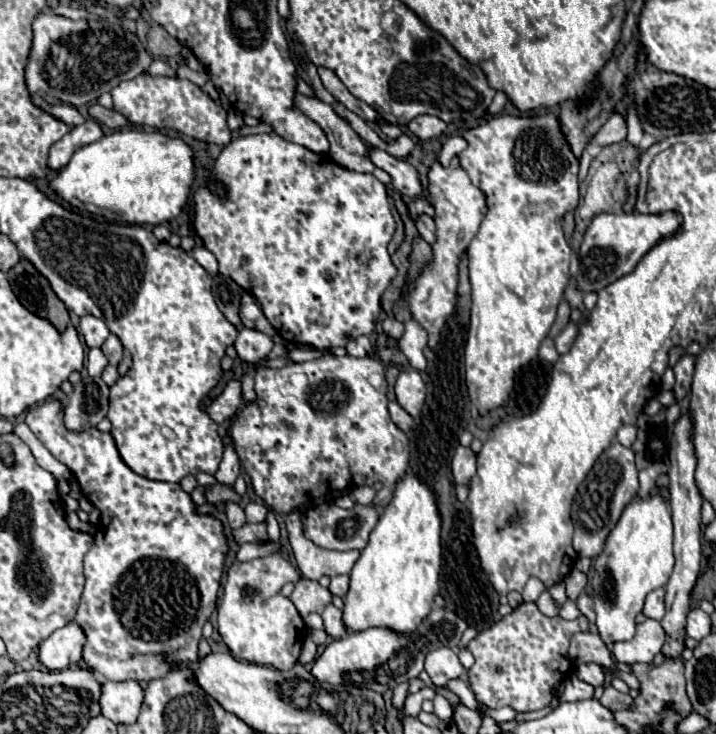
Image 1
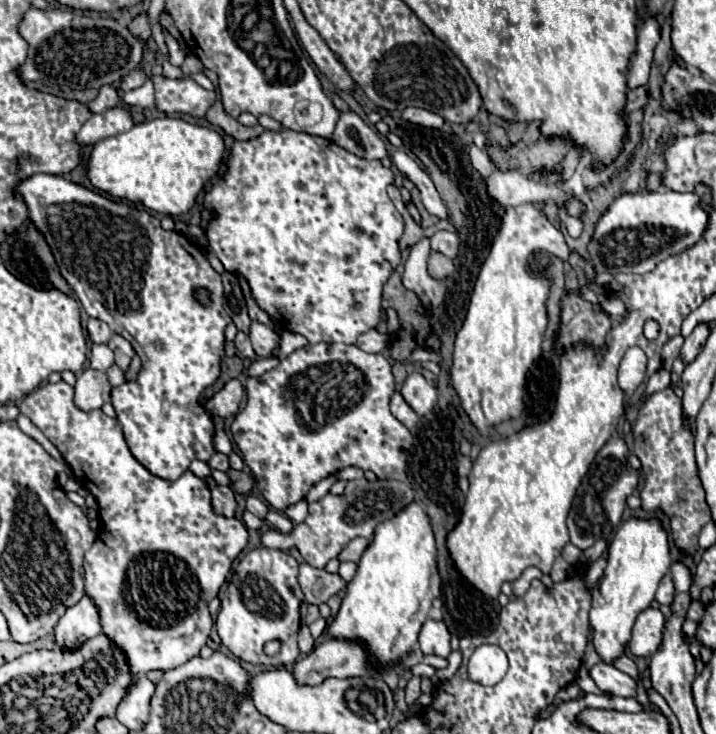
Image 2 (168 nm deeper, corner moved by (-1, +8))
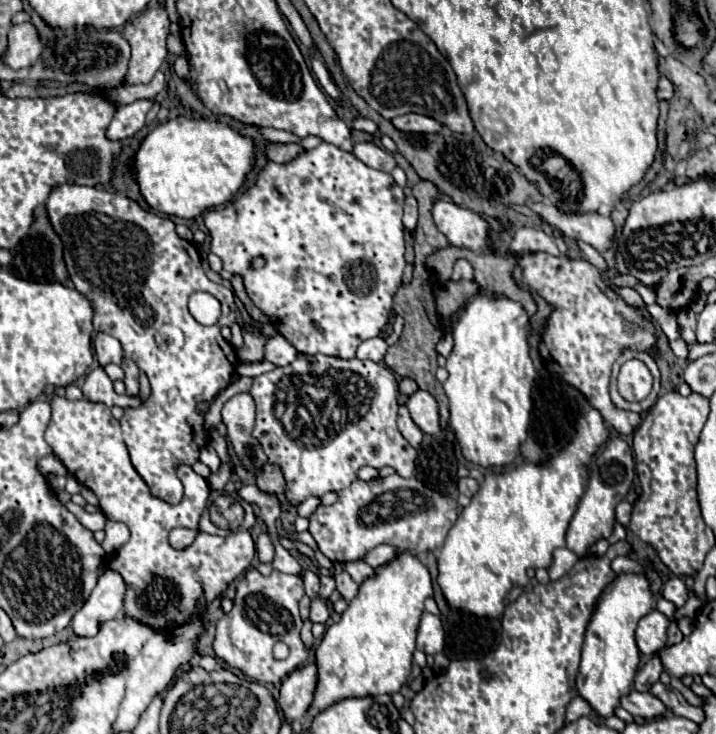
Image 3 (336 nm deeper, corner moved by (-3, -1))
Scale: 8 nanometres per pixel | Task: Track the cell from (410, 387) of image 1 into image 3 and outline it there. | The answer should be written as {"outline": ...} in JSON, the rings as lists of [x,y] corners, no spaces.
{"outline":[[[416,391],[410,395],[406,403],[414,423],[428,435],[440,433],[440,423],[438,423],[438,405],[436,399],[428,391]]]}

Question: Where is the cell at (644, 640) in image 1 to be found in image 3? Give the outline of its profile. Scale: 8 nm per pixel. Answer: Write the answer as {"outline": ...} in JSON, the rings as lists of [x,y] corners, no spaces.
{"outline":[[[652,609],[648,615],[644,615],[638,621],[638,629],[636,629],[636,643],[640,653],[654,655],[656,651],[660,651],[668,641],[668,635],[666,635],[668,625],[670,625],[670,619],[662,615],[658,609]]]}

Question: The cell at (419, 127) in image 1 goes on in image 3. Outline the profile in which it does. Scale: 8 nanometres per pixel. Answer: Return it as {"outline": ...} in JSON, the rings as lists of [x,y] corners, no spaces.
{"outline":[[[418,113],[394,117],[392,125],[404,133],[438,133],[442,129],[442,125],[436,119],[428,115],[418,115]]]}

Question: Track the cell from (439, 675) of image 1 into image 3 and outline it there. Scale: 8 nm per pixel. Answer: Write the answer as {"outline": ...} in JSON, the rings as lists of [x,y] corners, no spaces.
{"outline":[[[422,613],[420,625],[416,631],[416,649],[424,651],[426,655],[434,655],[444,647],[444,629],[440,617],[432,613]]]}

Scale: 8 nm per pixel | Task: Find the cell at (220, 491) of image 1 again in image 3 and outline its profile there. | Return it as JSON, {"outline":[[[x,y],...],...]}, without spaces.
{"outline":[[[266,465],[260,473],[256,473],[256,483],[262,491],[270,491],[282,495],[286,491],[286,481],[278,465]]]}

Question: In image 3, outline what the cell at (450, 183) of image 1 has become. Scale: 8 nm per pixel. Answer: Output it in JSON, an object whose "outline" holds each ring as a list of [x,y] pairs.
{"outline":[[[532,203],[532,207],[538,215],[542,215],[552,227],[560,229],[566,237],[584,241],[592,245],[596,251],[606,251],[612,247],[612,237],[614,237],[614,223],[610,217],[600,215],[600,213],[586,213],[586,215],[568,215],[560,213],[556,207],[550,205],[540,205]]]}

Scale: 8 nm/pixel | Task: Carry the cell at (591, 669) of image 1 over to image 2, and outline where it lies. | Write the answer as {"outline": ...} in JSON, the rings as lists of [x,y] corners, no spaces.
{"outline":[[[598,662],[590,668],[590,676],[594,678],[596,686],[604,692],[614,692],[616,696],[634,696],[636,694],[636,682],[628,674],[616,670],[612,664]]]}

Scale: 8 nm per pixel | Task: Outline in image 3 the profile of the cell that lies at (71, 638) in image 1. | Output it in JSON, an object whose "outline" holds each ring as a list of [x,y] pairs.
{"outline":[[[106,565],[92,595],[88,597],[84,607],[72,619],[74,635],[92,637],[92,635],[96,635],[100,621],[122,615],[124,595],[126,595],[126,583],[124,583],[122,575]]]}

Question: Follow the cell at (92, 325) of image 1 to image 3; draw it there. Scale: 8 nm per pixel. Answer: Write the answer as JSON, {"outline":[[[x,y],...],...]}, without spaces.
{"outline":[[[98,333],[96,335],[94,349],[96,349],[96,357],[98,357],[100,365],[120,363],[122,357],[124,357],[124,349],[122,349],[120,341],[114,339],[112,335],[106,335],[106,333]]]}

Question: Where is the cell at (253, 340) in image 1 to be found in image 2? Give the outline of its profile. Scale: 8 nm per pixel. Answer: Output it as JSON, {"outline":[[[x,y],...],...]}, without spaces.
{"outline":[[[252,322],[248,336],[250,336],[254,352],[258,356],[262,356],[262,358],[270,356],[272,350],[278,346],[278,334],[272,328],[268,328],[268,326],[260,324],[260,322]]]}

